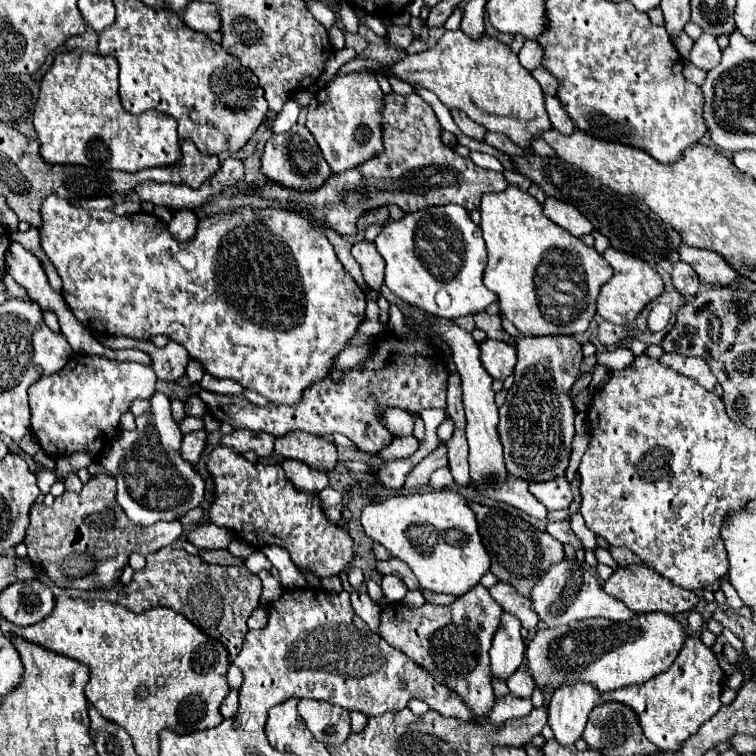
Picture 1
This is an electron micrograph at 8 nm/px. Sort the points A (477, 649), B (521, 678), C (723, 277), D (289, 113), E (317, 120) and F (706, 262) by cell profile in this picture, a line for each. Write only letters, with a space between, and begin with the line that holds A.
A
B
C F
D
E

